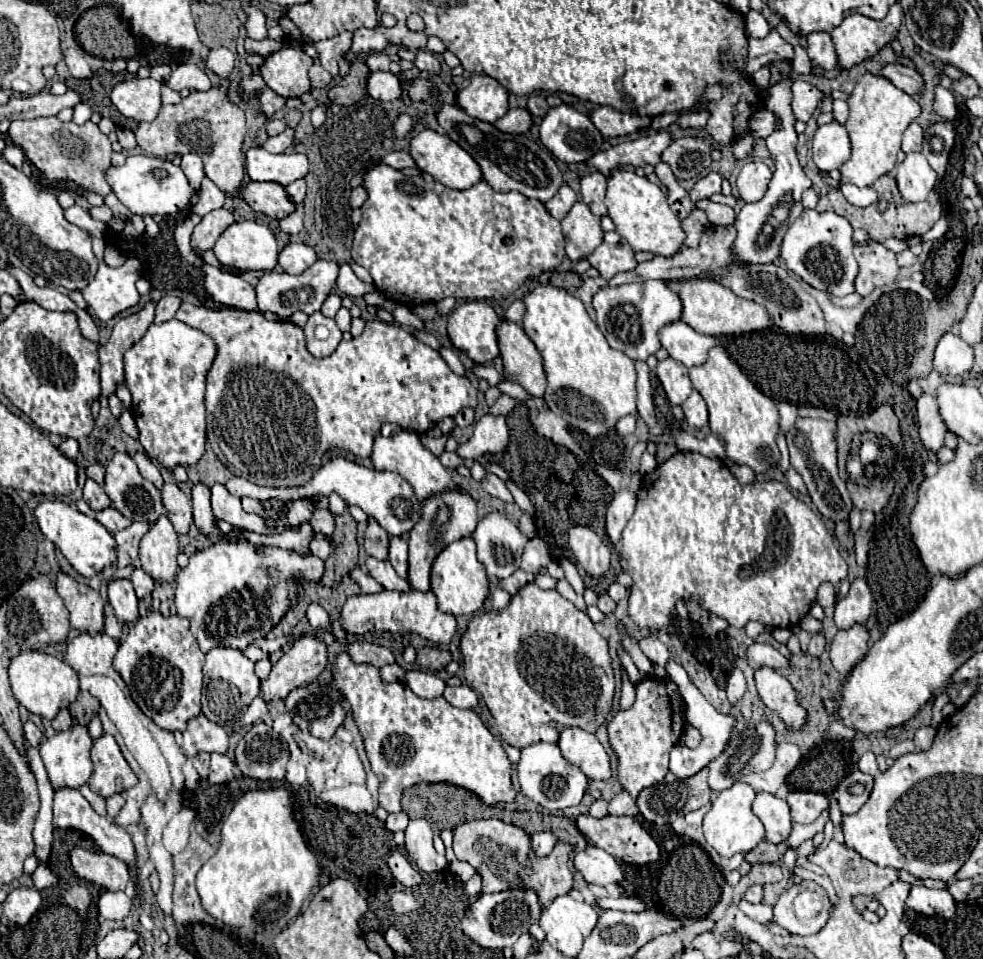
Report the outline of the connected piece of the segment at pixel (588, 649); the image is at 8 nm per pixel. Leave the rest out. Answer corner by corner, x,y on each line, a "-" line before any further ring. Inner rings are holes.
527,583
513,595
509,607
503,611
475,615
461,637
461,653
467,683
483,695
501,739
517,749
539,741
557,743
561,729
569,725
595,733
611,711
615,677
607,639
597,633
593,621
589,621
583,611
561,597
555,589
543,591
535,583

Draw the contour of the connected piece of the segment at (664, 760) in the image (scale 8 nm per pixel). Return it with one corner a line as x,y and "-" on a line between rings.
643,679
637,685
637,699
629,711
619,711
609,723
609,743
617,753
619,783
635,799
641,789
657,785
669,771
669,753
683,733
683,701
675,683

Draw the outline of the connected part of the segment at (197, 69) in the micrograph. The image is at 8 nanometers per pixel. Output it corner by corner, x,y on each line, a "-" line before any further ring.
179,65
177,69
173,69
173,73
165,81
165,85
173,91
181,91
181,89
209,91
211,89
207,71
201,65

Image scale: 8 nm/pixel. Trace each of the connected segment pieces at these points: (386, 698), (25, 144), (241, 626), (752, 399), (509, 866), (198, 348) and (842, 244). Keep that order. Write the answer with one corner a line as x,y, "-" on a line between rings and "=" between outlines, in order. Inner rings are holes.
339,653
331,665
333,689
337,689
351,705
351,717
363,737
367,757
371,761
373,773
379,777
379,807
387,813
399,813
401,795
405,789
417,783
451,783
473,791
481,797
485,805
509,803
515,799
515,789
511,783
511,763
497,737
483,725
479,715
471,709
457,709
447,703
445,697
421,699
405,683
383,683
379,667
367,663
353,663
349,653
=
37,117
31,121
11,121
7,135
15,145
19,145
25,157
43,171
49,179
63,179
81,185
87,191
99,193
101,197
109,195
109,183
105,181
105,173
111,165
111,141
101,129
87,121
85,125
63,123
57,117
=
239,529
227,535
225,541
193,553
189,565
179,571
175,581
177,615
189,619
191,633
203,653
217,645
245,649
255,637
265,637
291,607
291,597
297,597
295,583
299,581
293,575
303,575
305,581
317,583
325,571
325,563
315,555
301,557
277,547
259,551
253,543
237,543
237,533
=
721,345
713,347
707,363
690,368
689,377
709,407
709,427
711,433
723,441
725,457
737,465
751,467
755,473
767,473
769,469
775,469
781,461
781,453
775,443
779,433
777,407
743,375
727,351
=
477,819
463,823
453,833
453,851
457,859
471,863
481,876
482,893
495,893
501,889
533,889
545,909
555,897
567,895
573,887
573,873
569,871
569,863
565,863
569,855
563,841
557,841
547,857
537,857
531,849
529,833
499,819
-
497,867
503,867
503,873
=
177,319
165,321
161,325
151,325
149,331
125,353
125,381
127,389
133,395
135,405
135,421
141,431
139,441
145,451
155,457
163,467
173,469
175,465
193,465
205,453
206,444
206,413
203,405
205,395
205,377
217,357
215,341
=
805,209
801,217
785,233
781,245
781,257
785,259
787,269
791,269
805,283
809,283
819,291
837,297
855,291
853,281
859,273
859,267
853,257
853,227
845,217
833,211
819,213
815,209

